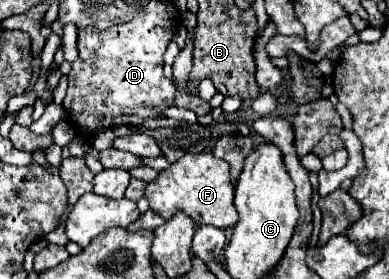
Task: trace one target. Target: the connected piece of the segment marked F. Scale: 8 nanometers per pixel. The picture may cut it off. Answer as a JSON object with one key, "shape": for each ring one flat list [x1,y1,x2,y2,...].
{"shape":[[211,153,207,155,185,155,181,161,173,163,169,169,161,171,157,181,149,183,145,197,153,211,157,211,165,221,175,213,187,213,197,225,215,225,221,229,235,227,239,215,233,207,233,181,229,175,229,165]]}

